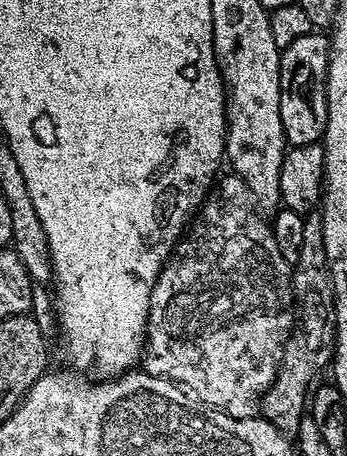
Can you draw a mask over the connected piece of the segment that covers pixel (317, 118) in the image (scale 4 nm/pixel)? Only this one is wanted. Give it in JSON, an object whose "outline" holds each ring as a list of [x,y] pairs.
{"outline":[[[312,31],[308,35],[300,35],[300,39],[296,39],[296,43],[288,43],[288,47],[282,50],[282,90],[280,91],[280,119],[286,128],[286,140],[290,145],[303,145],[304,143],[319,143],[326,136],[326,120],[328,119],[328,99],[326,98],[326,72],[330,66],[330,37],[322,31]]]}

